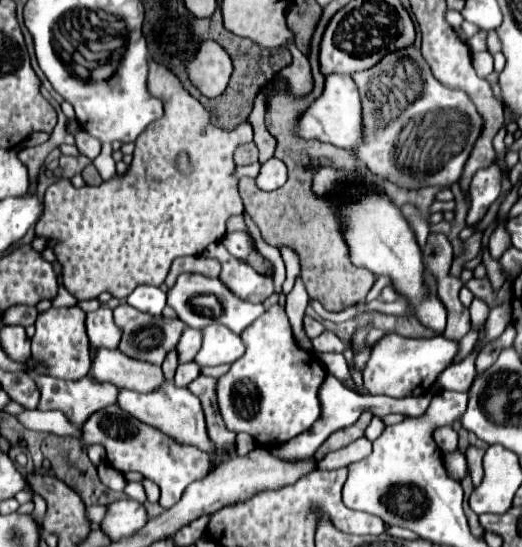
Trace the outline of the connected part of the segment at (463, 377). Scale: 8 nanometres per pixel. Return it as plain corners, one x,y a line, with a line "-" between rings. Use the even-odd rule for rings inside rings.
485,325
479,332
477,342
467,357
461,359
459,363
449,365
449,369
445,369
445,373
441,373
441,377
437,377
437,387
443,389
451,389
451,391
467,391
477,375
475,369
475,359
480,353
480,345
485,335

